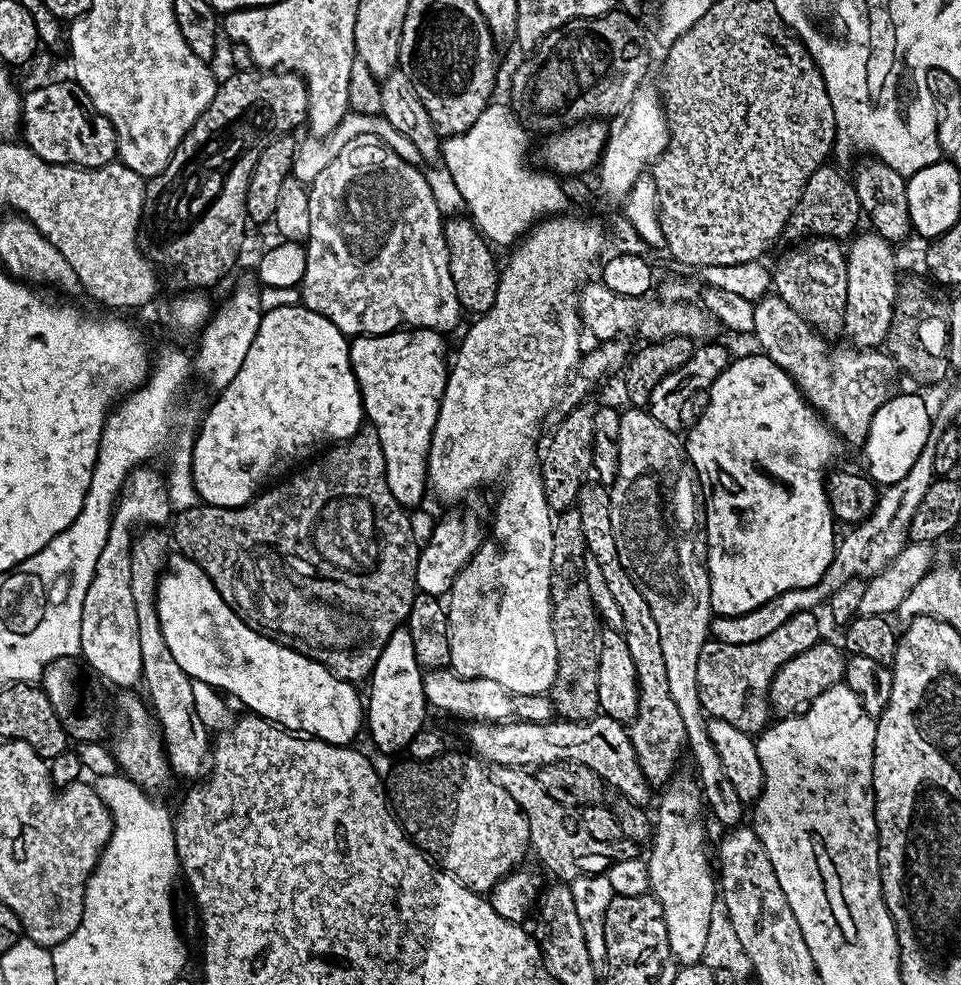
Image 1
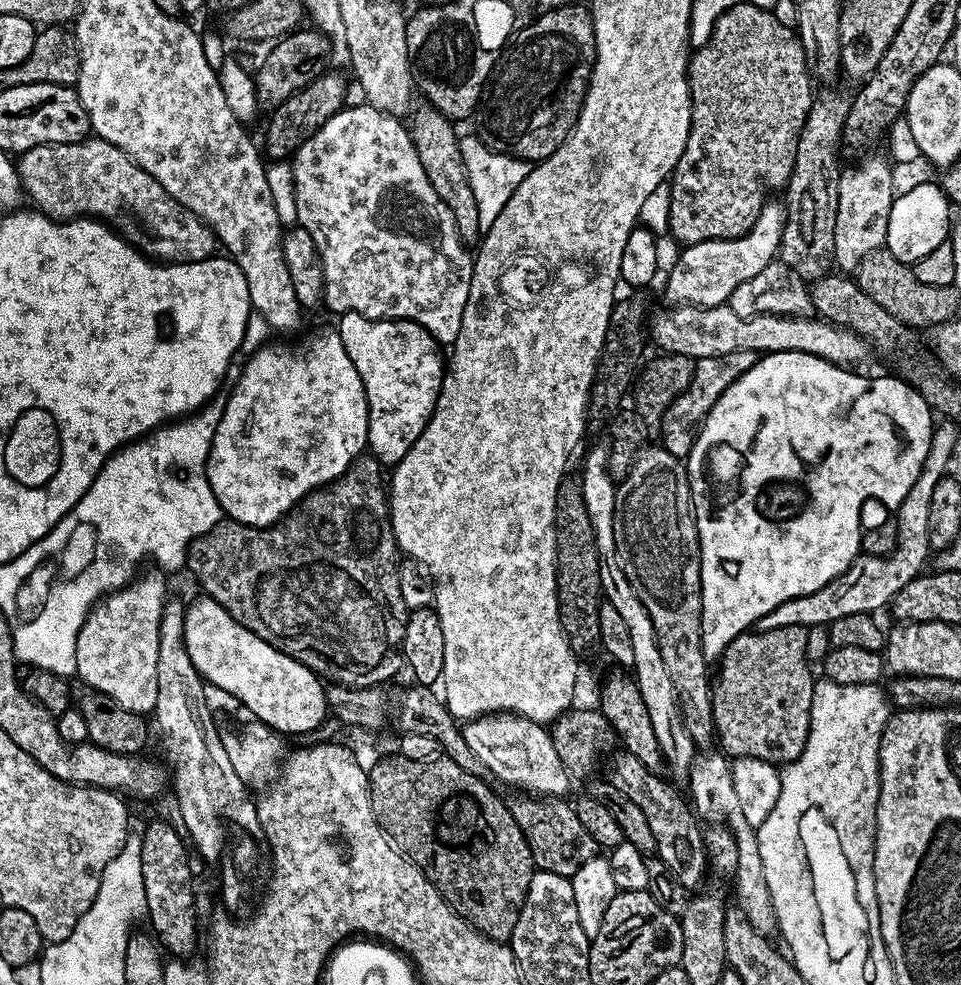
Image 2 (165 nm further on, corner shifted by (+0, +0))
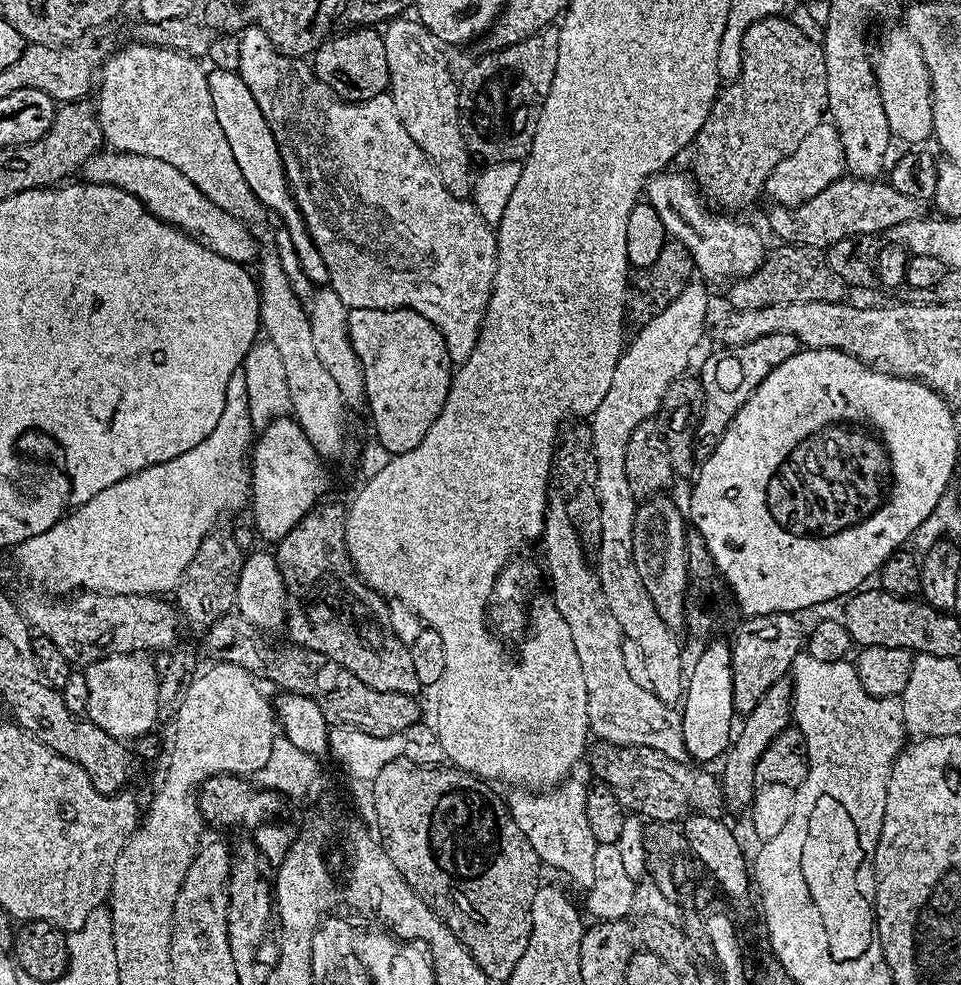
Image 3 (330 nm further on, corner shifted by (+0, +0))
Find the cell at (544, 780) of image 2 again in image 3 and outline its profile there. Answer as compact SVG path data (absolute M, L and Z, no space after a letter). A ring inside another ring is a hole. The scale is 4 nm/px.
M569 778L563 784L551 790L516 790L512 797L507 797L508 812L518 822L518 830L526 834L526 842L534 846L534 854L538 854L541 865L557 868L565 872L580 888L587 890L590 882L594 882L594 850L596 839L590 830L590 822L586 822L586 788L575 778Z

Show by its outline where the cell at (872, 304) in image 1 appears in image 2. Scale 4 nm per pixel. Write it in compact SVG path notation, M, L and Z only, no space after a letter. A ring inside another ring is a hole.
M868 156L857 168L845 167L841 171L838 182L838 214L834 222L834 264L837 269L859 269L861 262L869 254L887 245L893 199L892 172L882 157Z

